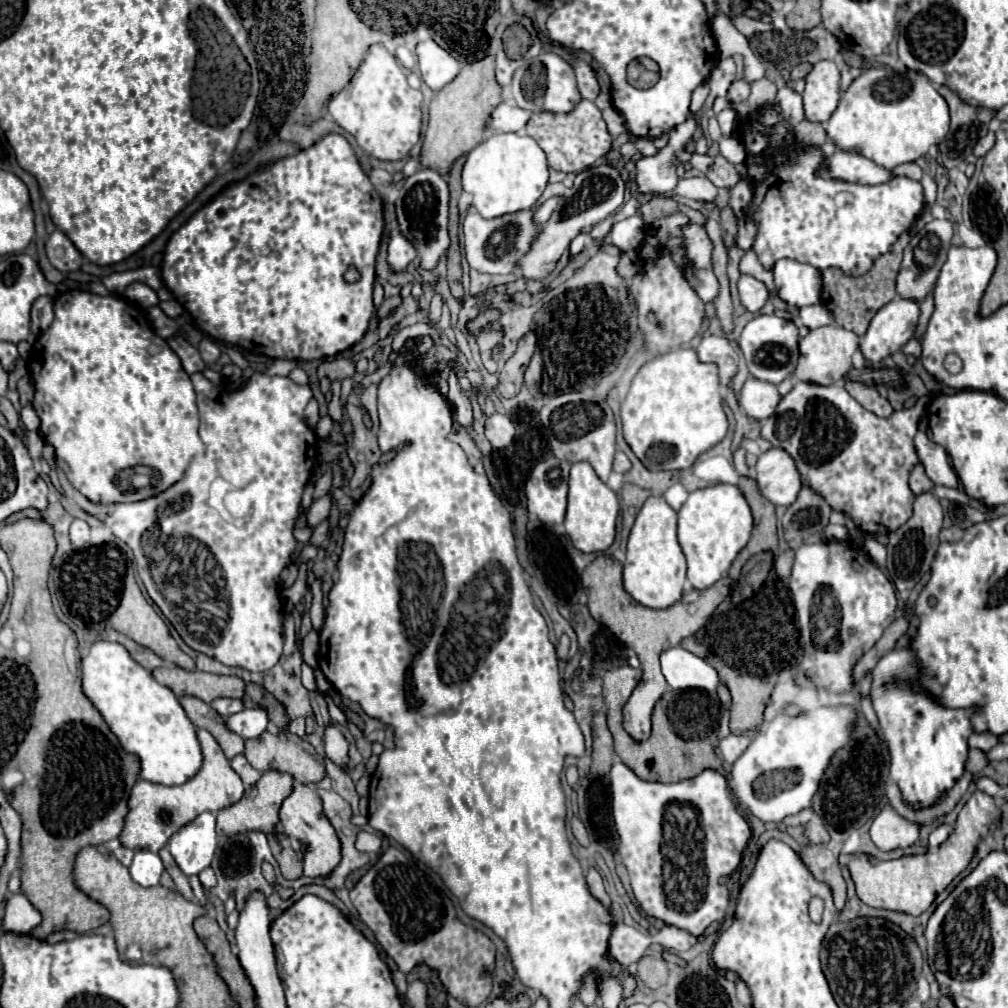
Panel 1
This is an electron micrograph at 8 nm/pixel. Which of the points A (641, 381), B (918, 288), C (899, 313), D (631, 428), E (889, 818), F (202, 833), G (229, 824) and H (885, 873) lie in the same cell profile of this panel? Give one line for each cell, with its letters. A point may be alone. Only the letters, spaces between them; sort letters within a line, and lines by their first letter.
A D
B
C
E
F
G
H

